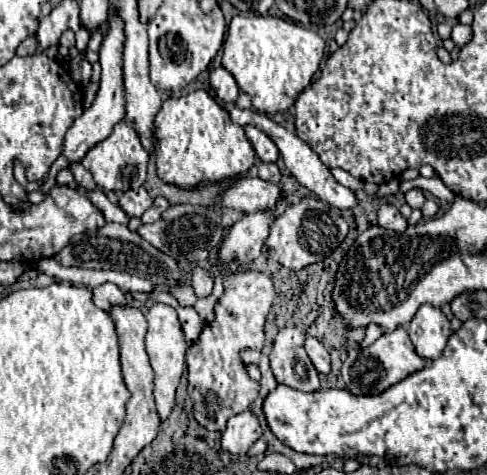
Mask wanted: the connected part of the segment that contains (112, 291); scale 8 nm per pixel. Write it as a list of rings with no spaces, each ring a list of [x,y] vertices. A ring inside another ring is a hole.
[[[103,284],[93,288],[93,302],[105,312],[109,312],[113,306],[127,306],[125,294],[115,284]]]

